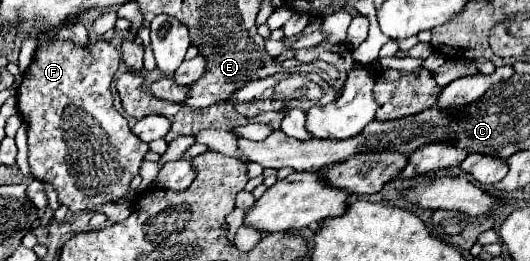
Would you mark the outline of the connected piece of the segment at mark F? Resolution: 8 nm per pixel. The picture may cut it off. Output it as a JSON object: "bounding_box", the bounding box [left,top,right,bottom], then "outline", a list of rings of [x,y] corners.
{"bounding_box":[17,36,149,212],"outline":[[[39,36],[39,48],[35,50],[33,54],[33,60],[23,76],[23,82],[21,82],[21,88],[17,92],[17,98],[19,98],[19,112],[23,116],[29,118],[29,170],[31,170],[31,176],[35,180],[41,180],[41,182],[47,182],[51,184],[55,190],[57,190],[57,196],[59,196],[59,202],[63,206],[67,206],[71,212],[93,212],[95,208],[103,206],[103,204],[109,204],[109,202],[117,202],[119,198],[131,198],[131,180],[139,174],[141,170],[141,164],[143,164],[143,156],[145,152],[149,150],[145,142],[141,142],[133,132],[131,128],[127,126],[127,120],[113,108],[113,96],[111,96],[111,90],[109,90],[109,84],[117,72],[117,66],[119,66],[119,52],[115,50],[115,46],[103,38],[99,40],[91,40],[85,48],[83,46],[77,46],[75,42],[61,42],[61,40],[55,40],[53,36]]]}

